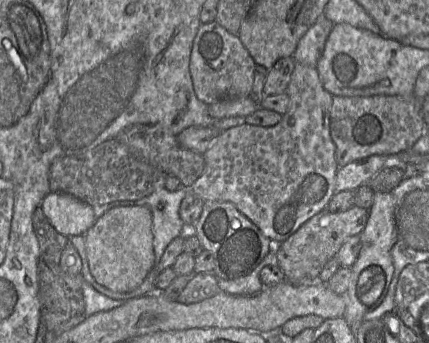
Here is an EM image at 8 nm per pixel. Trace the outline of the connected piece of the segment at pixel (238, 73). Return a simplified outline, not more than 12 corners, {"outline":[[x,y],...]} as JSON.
{"outline":[[201,23],[189,70],[210,105],[249,96],[256,63],[239,37]]}

